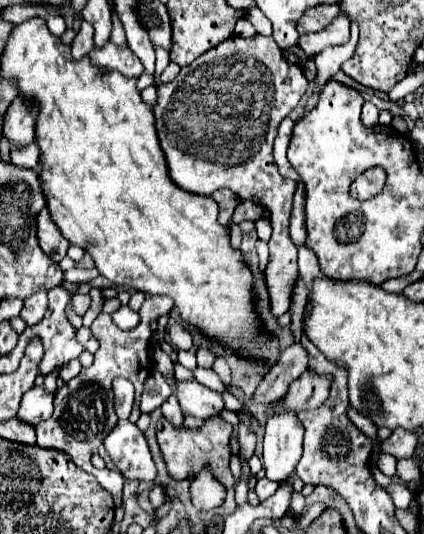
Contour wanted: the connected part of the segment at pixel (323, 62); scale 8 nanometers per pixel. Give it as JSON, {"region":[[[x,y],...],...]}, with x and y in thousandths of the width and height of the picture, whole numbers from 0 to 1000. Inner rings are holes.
{"region":[[[828,37],[828,71],[823,71],[823,79],[809,82],[809,86],[776,86],[776,90],[757,94],[757,97],[743,105],[752,172],[762,169],[762,157],[767,157],[776,146],[785,146],[790,135],[800,135],[804,120],[833,105],[837,86],[842,86],[842,71],[847,71],[847,49],[842,49],[837,37]]]}

